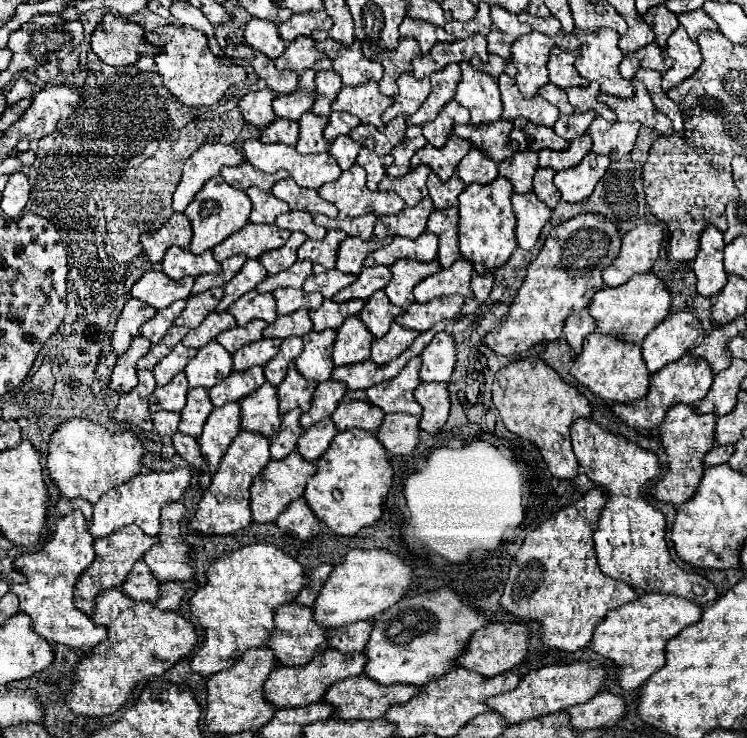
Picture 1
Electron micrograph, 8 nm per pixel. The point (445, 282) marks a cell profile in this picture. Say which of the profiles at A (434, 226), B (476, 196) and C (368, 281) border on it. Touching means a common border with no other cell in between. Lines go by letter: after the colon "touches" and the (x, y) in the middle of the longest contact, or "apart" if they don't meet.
A: touches (451, 264)
B: touches (469, 261)
C: apart

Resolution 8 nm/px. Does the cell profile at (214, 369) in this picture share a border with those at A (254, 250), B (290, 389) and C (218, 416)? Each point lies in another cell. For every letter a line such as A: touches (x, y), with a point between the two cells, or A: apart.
A: apart
B: apart
C: apart

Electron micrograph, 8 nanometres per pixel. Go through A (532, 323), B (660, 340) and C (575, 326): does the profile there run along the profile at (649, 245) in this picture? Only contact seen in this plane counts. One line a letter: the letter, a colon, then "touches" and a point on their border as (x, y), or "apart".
A: touches (612, 261)
B: apart
C: apart

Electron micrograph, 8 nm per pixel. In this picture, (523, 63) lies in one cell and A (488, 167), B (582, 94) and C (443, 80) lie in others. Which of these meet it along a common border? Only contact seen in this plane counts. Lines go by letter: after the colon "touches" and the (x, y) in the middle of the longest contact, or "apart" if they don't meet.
A: apart
B: apart
C: apart

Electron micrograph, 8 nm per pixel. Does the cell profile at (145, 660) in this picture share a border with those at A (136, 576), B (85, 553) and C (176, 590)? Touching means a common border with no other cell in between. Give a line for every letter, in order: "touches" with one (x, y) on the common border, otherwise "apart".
A: touches (134, 599)
B: touches (103, 627)
C: touches (162, 609)

